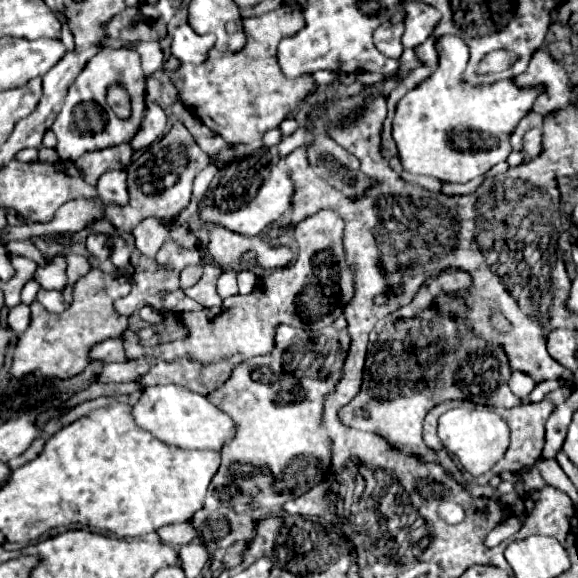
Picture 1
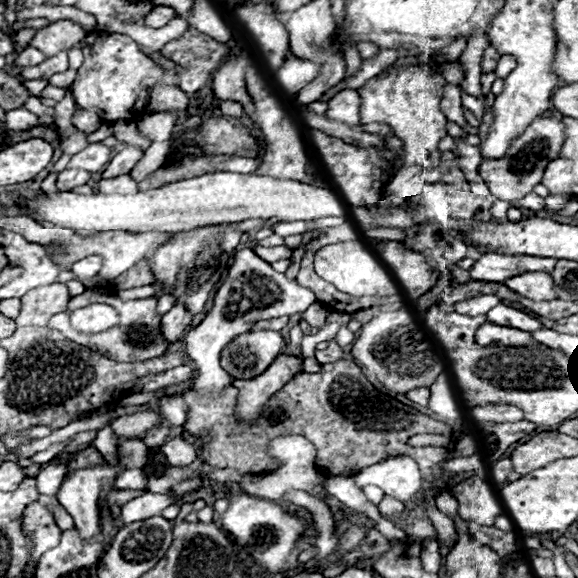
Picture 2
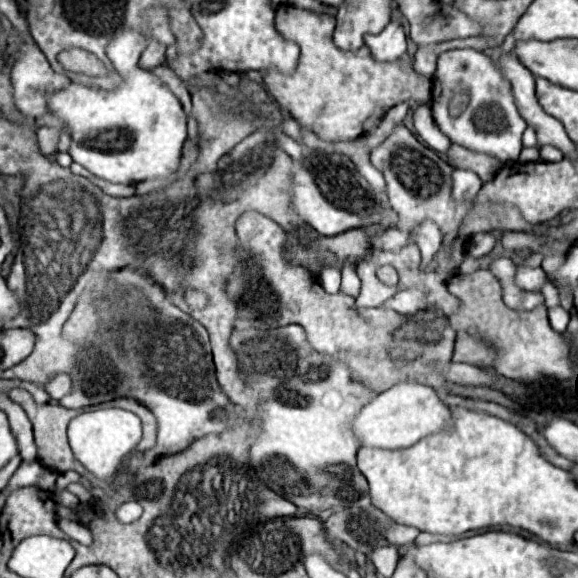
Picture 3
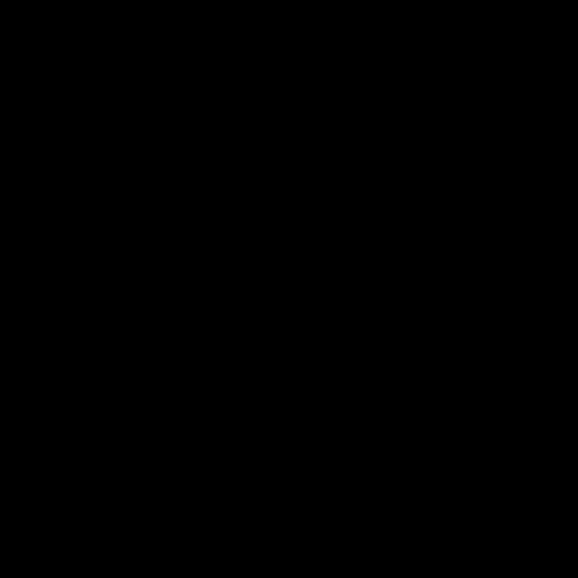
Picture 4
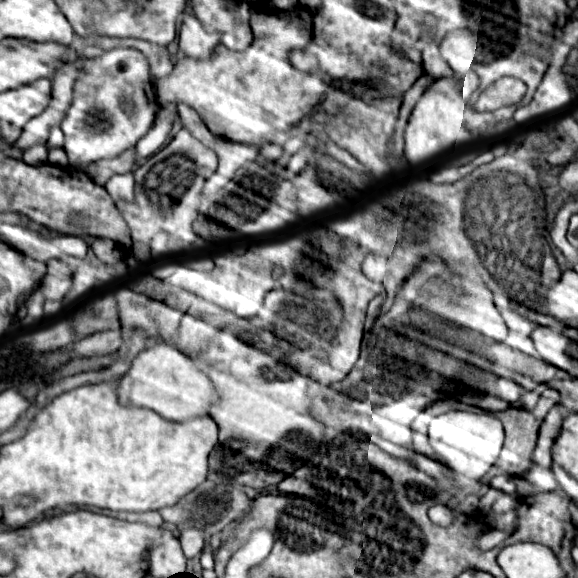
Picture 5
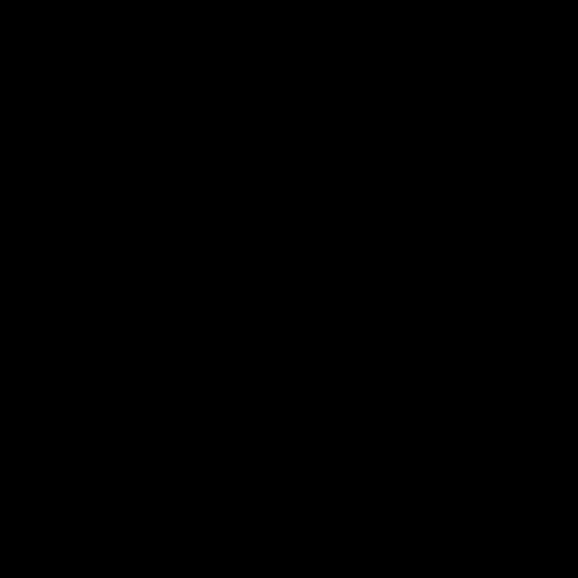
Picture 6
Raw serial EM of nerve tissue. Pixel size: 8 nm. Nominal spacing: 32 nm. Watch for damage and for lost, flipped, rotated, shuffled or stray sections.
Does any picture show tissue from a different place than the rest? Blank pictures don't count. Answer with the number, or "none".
2

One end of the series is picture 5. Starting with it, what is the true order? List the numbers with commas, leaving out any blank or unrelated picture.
5, 3, 1

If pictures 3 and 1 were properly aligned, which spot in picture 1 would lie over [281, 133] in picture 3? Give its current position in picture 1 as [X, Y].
[296, 133]

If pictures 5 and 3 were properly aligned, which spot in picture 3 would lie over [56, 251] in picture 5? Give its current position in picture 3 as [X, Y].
[531, 246]

